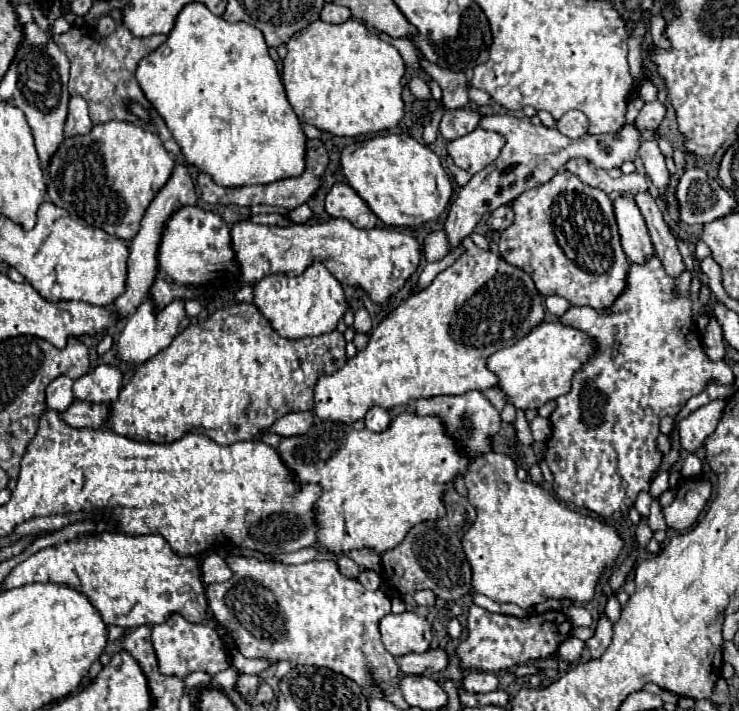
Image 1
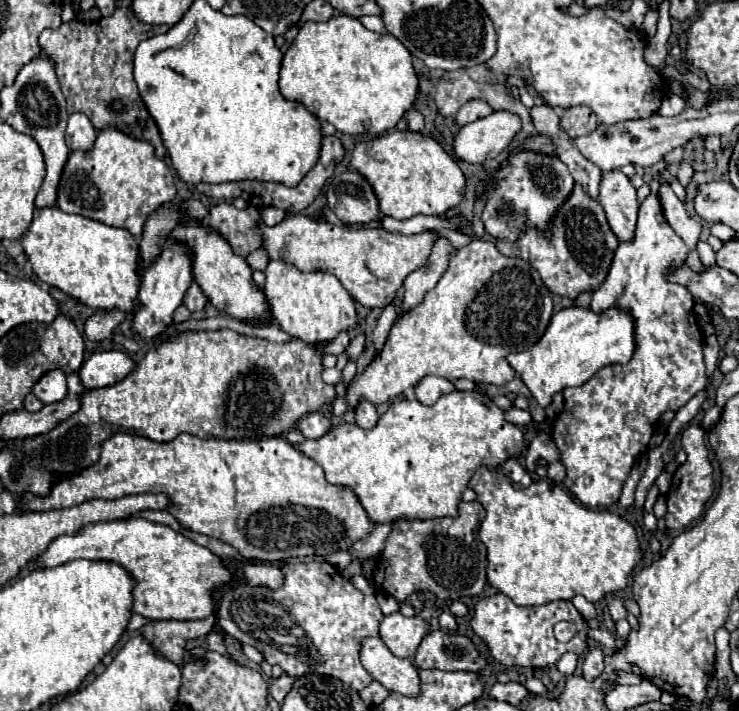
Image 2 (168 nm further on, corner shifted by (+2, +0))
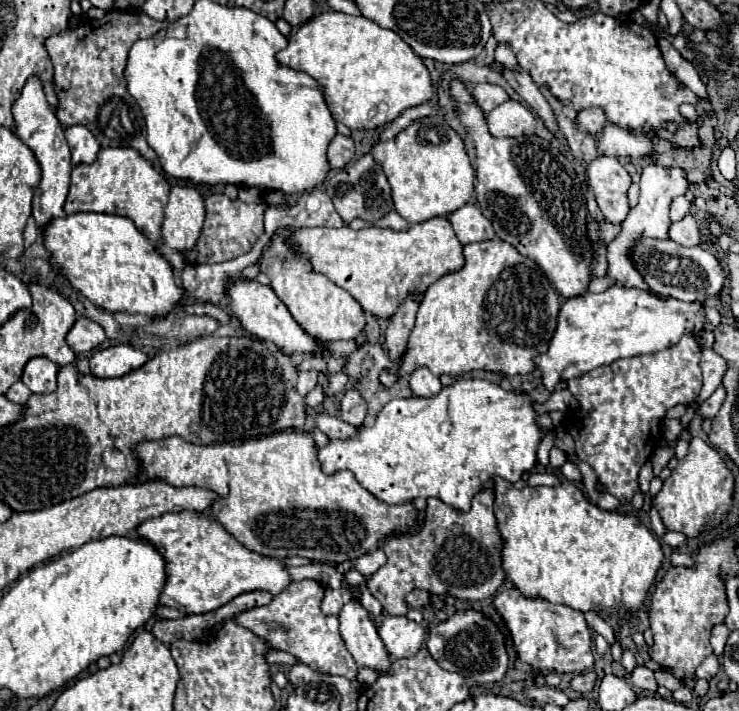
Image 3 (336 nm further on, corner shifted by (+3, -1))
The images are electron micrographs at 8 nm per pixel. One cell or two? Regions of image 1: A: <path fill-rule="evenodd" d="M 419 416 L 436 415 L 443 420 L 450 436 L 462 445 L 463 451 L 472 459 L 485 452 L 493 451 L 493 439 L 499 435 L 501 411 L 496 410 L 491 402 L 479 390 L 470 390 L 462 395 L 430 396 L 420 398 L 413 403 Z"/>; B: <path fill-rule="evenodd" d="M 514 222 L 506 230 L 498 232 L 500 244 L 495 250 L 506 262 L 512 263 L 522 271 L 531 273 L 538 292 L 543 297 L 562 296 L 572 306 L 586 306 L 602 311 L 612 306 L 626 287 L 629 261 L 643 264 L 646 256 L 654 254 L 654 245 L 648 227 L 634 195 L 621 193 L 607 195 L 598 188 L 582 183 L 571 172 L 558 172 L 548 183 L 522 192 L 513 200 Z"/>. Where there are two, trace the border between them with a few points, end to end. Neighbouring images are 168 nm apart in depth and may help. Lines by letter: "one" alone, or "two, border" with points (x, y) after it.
A: one
B: two, border (612, 196), (611, 206), (617, 225), (620, 245), (628, 261)

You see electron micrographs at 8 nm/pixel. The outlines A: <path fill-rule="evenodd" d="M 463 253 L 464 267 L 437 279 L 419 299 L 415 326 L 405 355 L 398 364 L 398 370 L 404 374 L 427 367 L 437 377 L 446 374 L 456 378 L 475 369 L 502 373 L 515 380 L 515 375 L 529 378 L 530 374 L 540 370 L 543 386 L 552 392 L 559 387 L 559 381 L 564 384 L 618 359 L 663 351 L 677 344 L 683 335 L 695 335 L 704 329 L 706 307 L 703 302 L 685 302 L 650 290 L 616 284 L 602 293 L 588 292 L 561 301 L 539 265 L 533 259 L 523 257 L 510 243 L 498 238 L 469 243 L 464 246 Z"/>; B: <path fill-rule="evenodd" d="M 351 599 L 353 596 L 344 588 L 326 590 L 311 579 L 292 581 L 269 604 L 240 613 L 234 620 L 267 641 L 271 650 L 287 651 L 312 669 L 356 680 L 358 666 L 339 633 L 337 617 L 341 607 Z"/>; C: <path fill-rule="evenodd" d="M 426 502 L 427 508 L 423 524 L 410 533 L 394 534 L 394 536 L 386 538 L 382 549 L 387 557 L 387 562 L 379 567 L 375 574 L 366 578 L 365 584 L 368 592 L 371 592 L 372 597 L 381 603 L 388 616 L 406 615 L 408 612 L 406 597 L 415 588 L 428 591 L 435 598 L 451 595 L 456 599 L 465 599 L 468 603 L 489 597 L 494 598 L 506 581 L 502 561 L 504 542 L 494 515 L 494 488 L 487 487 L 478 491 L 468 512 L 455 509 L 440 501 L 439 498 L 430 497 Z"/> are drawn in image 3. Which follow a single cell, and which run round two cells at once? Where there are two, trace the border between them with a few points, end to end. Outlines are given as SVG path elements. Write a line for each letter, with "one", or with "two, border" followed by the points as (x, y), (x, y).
A: two, border (562, 301), (558, 310), (556, 328), (548, 348), (534, 360), (537, 369)
B: two, border (326, 590), (320, 600), (319, 608), (326, 615), (334, 614), (336, 616)
C: one

